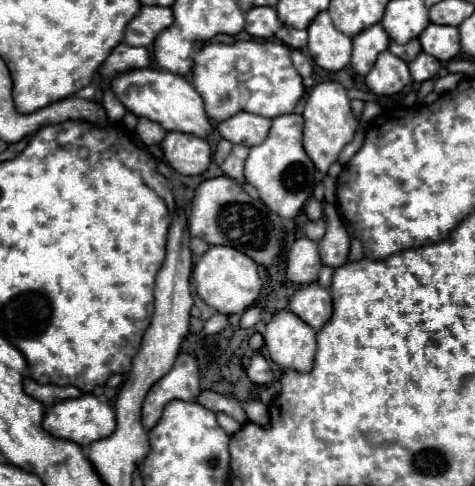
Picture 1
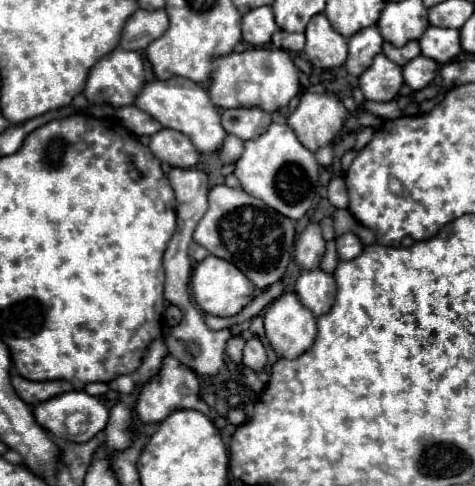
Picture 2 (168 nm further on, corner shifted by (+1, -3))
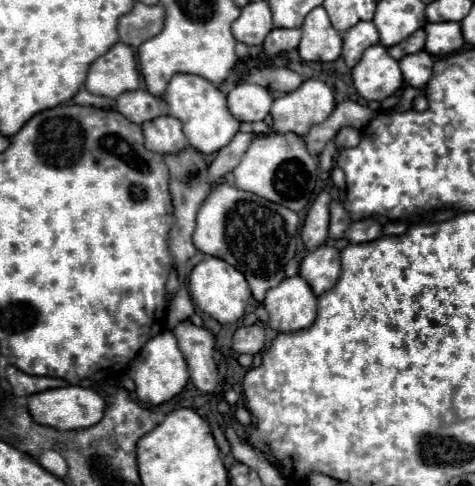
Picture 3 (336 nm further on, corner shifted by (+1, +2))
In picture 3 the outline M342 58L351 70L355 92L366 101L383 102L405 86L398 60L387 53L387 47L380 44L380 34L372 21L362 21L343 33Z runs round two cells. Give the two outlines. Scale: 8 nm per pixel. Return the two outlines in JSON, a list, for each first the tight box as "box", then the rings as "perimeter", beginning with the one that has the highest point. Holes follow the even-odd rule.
[{"box":[342,21,380,69],"perimeter":[[[362,21],[343,33],[342,58],[350,69],[357,65],[367,48],[380,43],[380,34],[372,21]]]},{"box":[350,44,405,102],"perimeter":[[[375,44],[350,72],[355,92],[366,101],[383,102],[405,86],[398,60],[387,53],[387,47]]]}]

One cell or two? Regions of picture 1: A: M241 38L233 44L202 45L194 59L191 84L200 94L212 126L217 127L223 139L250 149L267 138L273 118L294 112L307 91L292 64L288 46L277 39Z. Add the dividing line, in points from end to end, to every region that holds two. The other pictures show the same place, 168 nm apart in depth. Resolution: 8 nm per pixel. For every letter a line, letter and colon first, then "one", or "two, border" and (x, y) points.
A: two, border (271, 119), (263, 115), (239, 111), (216, 126)

